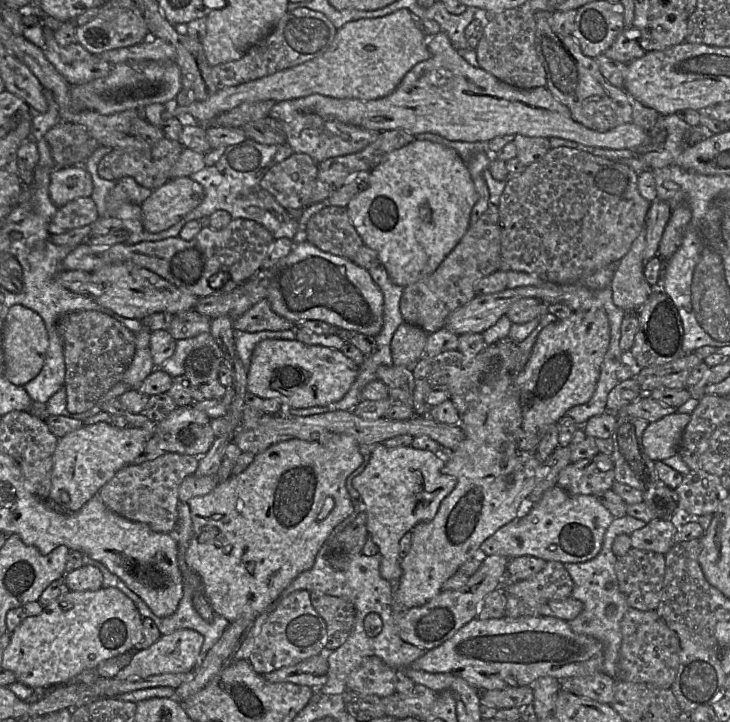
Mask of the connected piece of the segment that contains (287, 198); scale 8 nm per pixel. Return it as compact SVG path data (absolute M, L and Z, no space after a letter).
M294 152L290 157L272 166L263 176L260 187L271 193L286 209L304 209L311 205L316 185L319 162L305 153Z

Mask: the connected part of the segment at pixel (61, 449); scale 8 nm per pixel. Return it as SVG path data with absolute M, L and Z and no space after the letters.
M105 422L72 431L59 438L53 454L49 497L65 511L80 510L122 468L143 451L150 434L142 428L118 428Z

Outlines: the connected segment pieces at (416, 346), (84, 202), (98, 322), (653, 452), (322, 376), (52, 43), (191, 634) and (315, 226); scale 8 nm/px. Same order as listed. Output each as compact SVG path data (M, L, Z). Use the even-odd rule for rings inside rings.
M403 322L397 328L391 340L391 355L393 365L405 366L411 370L411 366L424 355L427 338L428 333L426 333L420 327Z
M91 196L78 198L57 210L49 225L50 236L92 225L99 218L95 202Z
M85 310L64 314L57 328L63 341L66 407L70 413L81 413L93 407L122 376L131 364L135 351L135 333L112 316L111 311Z
M676 412L649 423L643 433L642 444L651 460L663 461L678 453L690 417L690 414Z
M265 339L254 348L247 371L247 391L261 398L278 399L285 408L327 407L348 393L359 368L340 350L298 340Z
M44 27L44 38L47 59L70 85L88 83L110 73L112 65L87 51L80 43L59 45L49 27Z
M180 629L161 637L150 647L138 650L131 662L120 669L114 677L117 680L136 680L152 675L168 673L193 673L201 661L204 637L192 629Z
M327 206L313 215L307 223L306 241L324 252L353 260L364 242L352 225L346 207Z

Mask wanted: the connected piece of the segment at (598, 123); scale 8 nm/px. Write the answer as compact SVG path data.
M536 11L535 48L546 75L546 87L571 112L572 118L585 127L604 132L632 122L631 97L610 84L602 75L596 59L583 54L573 35L555 33L549 19L552 12Z

